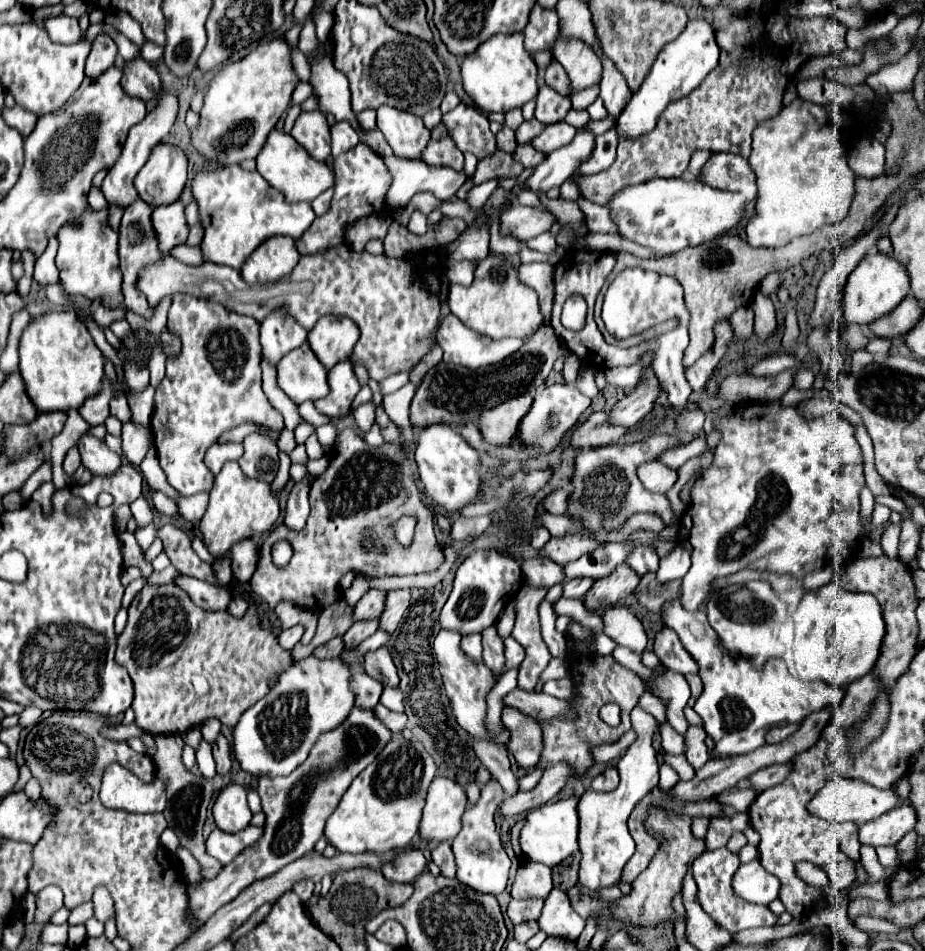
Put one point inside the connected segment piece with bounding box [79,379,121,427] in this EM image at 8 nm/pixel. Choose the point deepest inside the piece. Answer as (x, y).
(96, 411)

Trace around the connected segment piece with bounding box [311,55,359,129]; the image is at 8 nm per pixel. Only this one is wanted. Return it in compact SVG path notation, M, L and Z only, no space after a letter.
M327 55L311 65L311 73L313 91L319 95L319 109L323 113L333 113L335 119L349 119L357 129L359 123L351 111L351 93L345 75L333 67L333 61Z

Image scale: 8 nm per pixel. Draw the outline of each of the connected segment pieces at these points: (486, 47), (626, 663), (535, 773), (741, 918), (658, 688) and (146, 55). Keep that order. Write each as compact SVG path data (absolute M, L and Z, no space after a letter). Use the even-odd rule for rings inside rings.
M521 33L489 37L473 55L463 57L461 79L465 93L485 113L507 113L537 95L537 67L523 47Z
M617 647L611 655L613 655L613 659L615 659L617 663L621 663L623 667L635 671L641 679L647 679L647 677L651 675L651 669L647 669L647 667L641 663L641 655L633 653L633 651L627 649L627 647Z
M535 767L529 775L521 777L521 779L519 779L519 787L521 787L521 791L531 791L531 787L535 787L535 785L539 783L541 775L543 775L543 769L541 769L541 767Z
M721 847L715 851L705 851L701 857L697 857L693 861L691 871L693 871L693 879L697 883L697 897L699 897L701 907L711 915L713 921L717 921L717 925L729 929L731 935L745 931L745 929L774 926L779 917L767 905L755 905L755 903L747 903L747 901L735 897L735 893L731 889L731 877L737 871L737 867L739 867L739 859L727 847Z
M667 669L655 681L653 693L655 693L655 697L667 701L667 721L671 723L671 727L679 735L685 737L685 733L689 729L689 723L687 723L685 713L683 713L683 709L687 705L687 699L689 699L689 685L687 685L685 677Z
M145 41L143 43L143 47L141 47L141 57L145 59L145 61L157 61L157 59L161 59L163 57L163 47L159 47L159 45L155 45L155 43L151 43L151 41Z

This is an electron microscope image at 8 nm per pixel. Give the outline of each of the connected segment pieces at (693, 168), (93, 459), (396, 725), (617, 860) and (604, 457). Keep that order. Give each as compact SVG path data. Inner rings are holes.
M701 151L701 153L693 155L693 157L691 157L691 163L689 163L689 173L691 173L693 177L697 177L697 175L703 171L705 161L709 161L709 159L711 159L711 153L709 153L709 151Z
M83 435L79 439L77 449L81 451L83 467L87 471L91 471L91 475L111 477L123 465L123 461L121 461L121 457L117 453L109 451L103 441L99 441L99 439L91 437L91 435Z
M381 703L375 707L375 713L379 713L379 719L381 719L393 733L403 731L403 727L407 725L407 715L405 715L405 713L391 711L391 709L387 709L387 707L381 705Z
M639 705L631 711L631 729L637 733L635 743L627 749L627 753L617 761L617 769L621 775L621 783L611 793L587 793L583 791L577 805L579 815L579 849L583 853L579 881L591 889L599 891L603 887L611 887L621 879L623 865L635 853L635 841L627 829L627 819L635 805L657 785L659 781L659 763L655 759L655 749L651 745L653 733L657 731L657 719L641 709Z
M659 435L651 437L643 443L625 445L625 447L601 447L601 449L589 449L575 457L575 475L573 485L575 491L569 499L569 513L577 519L581 519L591 529L615 529L619 527L631 513L637 511L653 511L663 517L665 525L673 525L677 519L671 513L669 501L661 495L649 493L643 489L639 479L635 477L637 463L653 461L661 451L669 447L677 447L679 437Z

